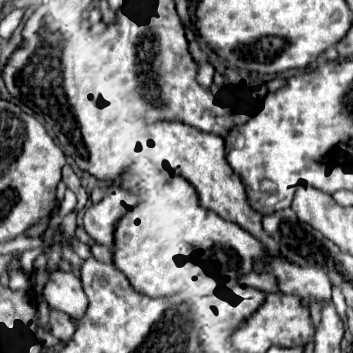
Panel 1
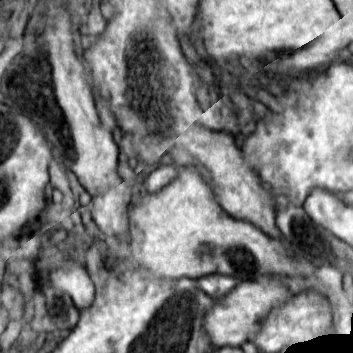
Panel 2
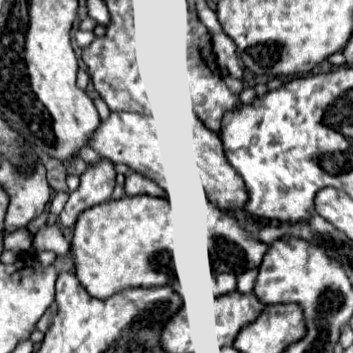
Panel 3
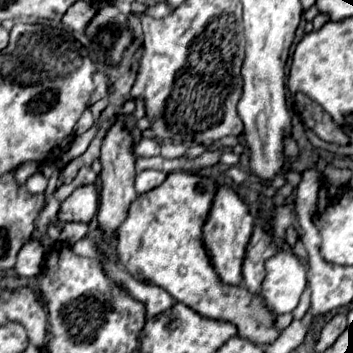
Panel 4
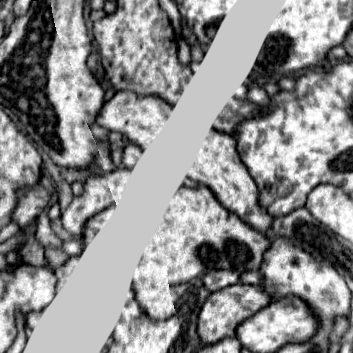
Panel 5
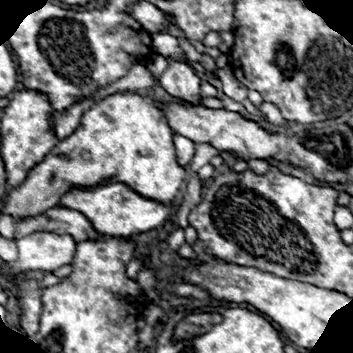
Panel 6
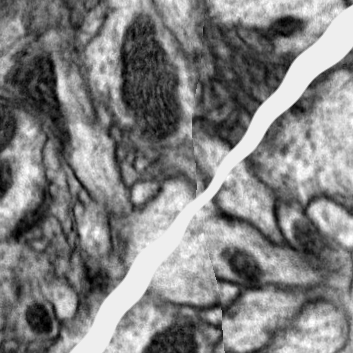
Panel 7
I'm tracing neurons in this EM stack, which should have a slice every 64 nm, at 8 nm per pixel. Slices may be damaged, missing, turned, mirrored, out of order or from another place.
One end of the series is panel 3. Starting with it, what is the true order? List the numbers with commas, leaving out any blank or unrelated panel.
3, 5, 1, 2, 7, 6, 4

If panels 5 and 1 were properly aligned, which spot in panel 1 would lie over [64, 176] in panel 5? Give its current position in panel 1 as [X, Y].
[85, 178]

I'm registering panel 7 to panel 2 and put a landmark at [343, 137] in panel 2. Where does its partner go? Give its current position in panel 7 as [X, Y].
[340, 138]

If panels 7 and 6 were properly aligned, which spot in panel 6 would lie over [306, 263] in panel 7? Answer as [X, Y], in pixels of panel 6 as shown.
[37, 205]

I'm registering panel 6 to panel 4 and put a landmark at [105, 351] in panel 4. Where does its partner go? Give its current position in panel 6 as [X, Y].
[29, 58]

